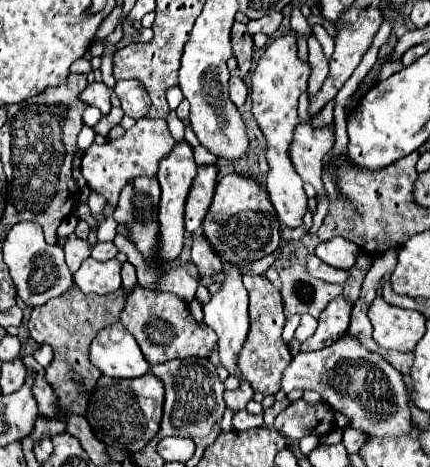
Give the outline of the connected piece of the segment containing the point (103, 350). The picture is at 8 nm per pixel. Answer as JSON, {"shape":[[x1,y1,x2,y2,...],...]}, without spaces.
{"shape":[[121,323,97,333,91,343,91,363,107,377,139,377,149,371,137,341]]}

